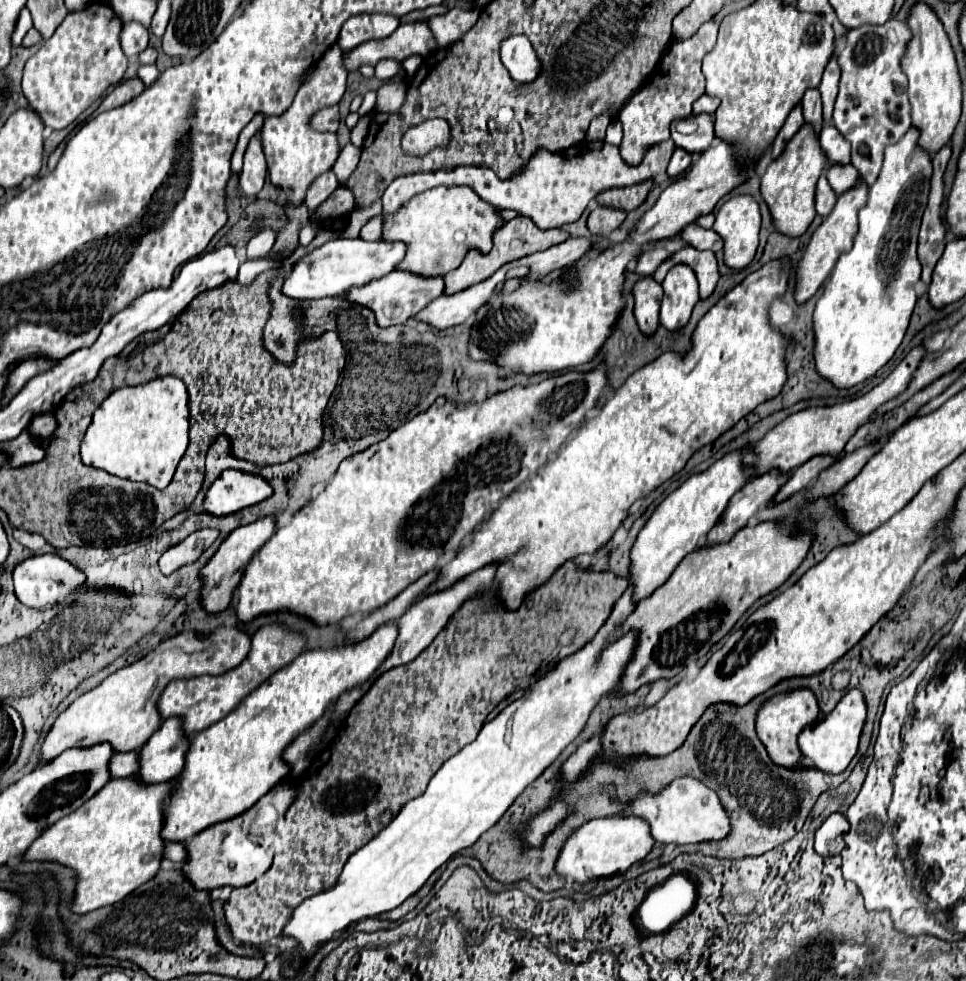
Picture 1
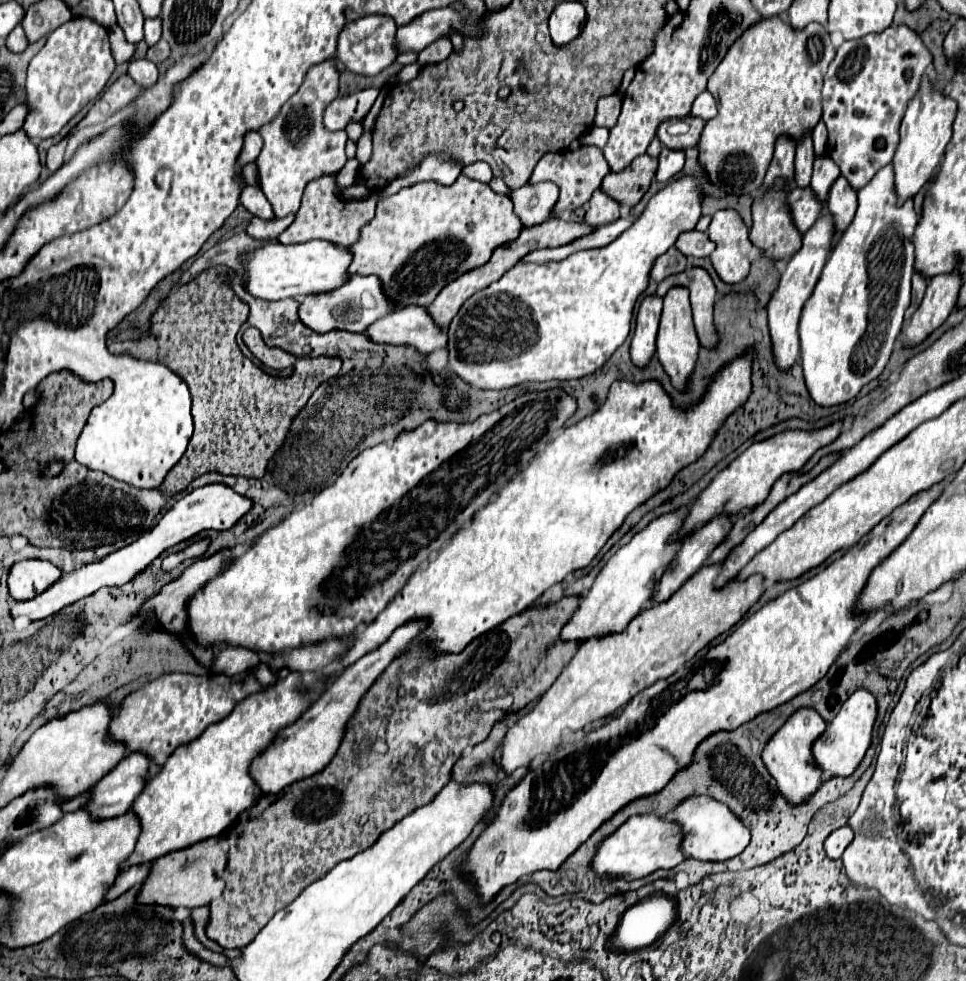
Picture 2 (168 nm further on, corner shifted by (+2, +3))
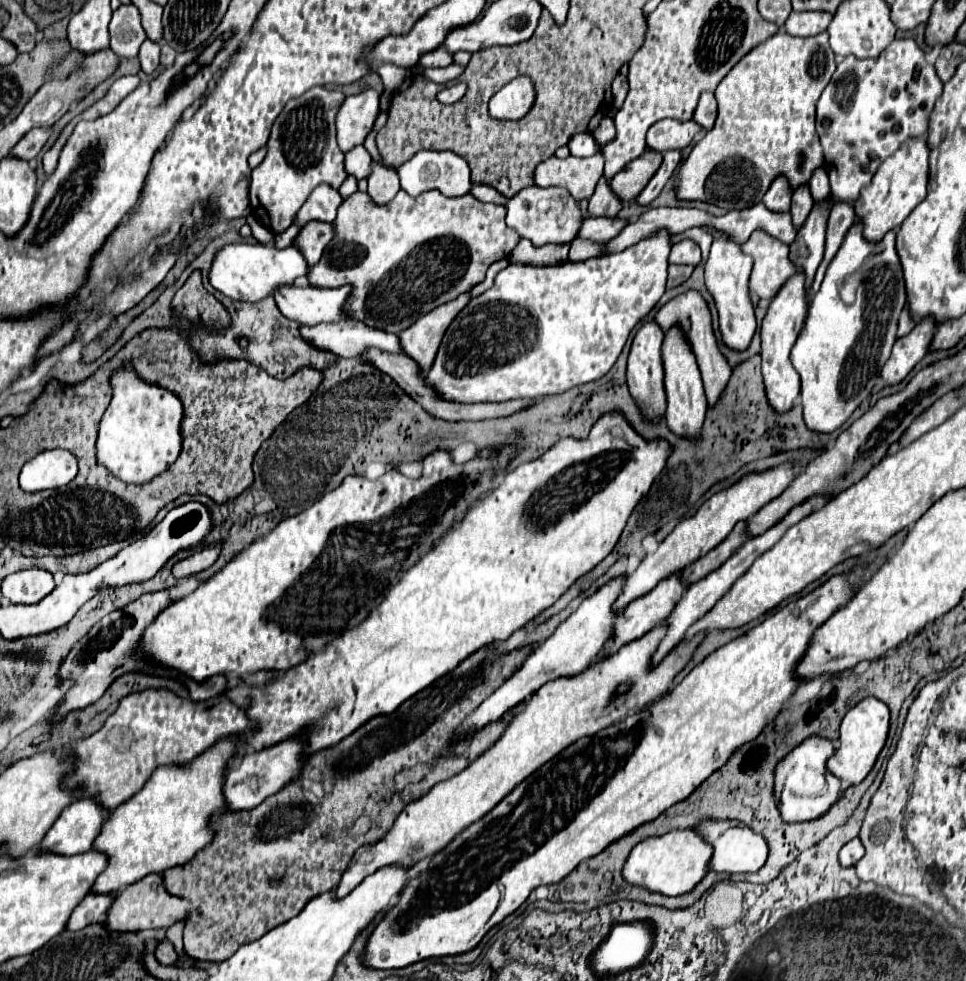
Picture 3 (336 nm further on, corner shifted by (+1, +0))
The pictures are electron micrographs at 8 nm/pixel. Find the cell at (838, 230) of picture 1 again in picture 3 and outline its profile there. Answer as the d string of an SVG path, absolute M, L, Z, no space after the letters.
M799 270L781 286L781 290L771 300L769 310L763 318L763 326L761 326L763 380L765 380L769 404L777 412L789 410L799 396L799 374L789 360L789 352L791 352L791 346L797 340L797 334L807 316L807 306L809 306L809 300L807 300L807 288L805 288L805 274L803 274L803 270Z

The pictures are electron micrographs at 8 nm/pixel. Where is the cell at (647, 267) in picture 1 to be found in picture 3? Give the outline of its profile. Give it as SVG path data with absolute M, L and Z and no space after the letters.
M669 264L669 278L667 278L667 288L675 288L679 284L683 284L693 272L693 266L675 266Z

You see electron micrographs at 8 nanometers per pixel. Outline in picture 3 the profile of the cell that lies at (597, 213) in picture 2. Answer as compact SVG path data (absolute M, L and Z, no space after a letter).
M601 178L601 182L595 188L595 194L589 200L589 216L617 216L617 212L621 210L621 200L611 192L609 182L605 178Z

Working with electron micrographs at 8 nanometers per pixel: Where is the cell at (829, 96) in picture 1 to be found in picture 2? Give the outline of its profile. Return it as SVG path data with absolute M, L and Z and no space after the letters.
M820 121L820 123L816 125L816 129L812 131L812 143L814 143L816 155L826 155L826 135L828 135L828 131L826 131L824 123Z

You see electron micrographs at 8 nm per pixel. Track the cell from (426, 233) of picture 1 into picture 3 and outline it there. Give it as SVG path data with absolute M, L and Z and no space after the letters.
M399 190L391 202L381 206L375 204L369 194L355 192L341 204L335 220L337 234L333 242L329 242L329 250L325 250L321 262L309 270L309 282L321 288L351 284L353 298L349 300L347 310L355 320L373 328L401 332L423 314L483 282L487 268L495 260L511 254L521 236L505 224L505 212L505 206L479 202L473 194L443 196L439 190L429 190L411 198L405 190Z

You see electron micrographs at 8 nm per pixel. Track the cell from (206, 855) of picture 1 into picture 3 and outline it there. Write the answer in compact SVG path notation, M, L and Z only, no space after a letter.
M149 874L115 894L115 902L107 914L105 924L109 926L109 930L117 930L117 932L125 932L125 930L137 932L137 930L149 930L149 928L159 928L159 926L169 928L175 922L185 920L185 916L189 914L189 908L191 908L191 900L173 896L167 892L161 874Z

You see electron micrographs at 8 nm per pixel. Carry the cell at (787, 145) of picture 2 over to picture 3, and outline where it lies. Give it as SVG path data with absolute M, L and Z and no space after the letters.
M777 176L773 180L773 184L769 186L769 190L765 192L763 196L763 204L769 208L769 210L789 210L791 206L791 194L793 194L793 188L789 184L789 180L785 176Z

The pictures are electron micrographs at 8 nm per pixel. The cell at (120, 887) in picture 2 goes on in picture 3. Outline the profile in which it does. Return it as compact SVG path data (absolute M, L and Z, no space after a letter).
M87 894L81 906L77 906L75 914L71 914L67 922L67 930L81 930L87 924L105 920L109 908L113 904L113 894Z

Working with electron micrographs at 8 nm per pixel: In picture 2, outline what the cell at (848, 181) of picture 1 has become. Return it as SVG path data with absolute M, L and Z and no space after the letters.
M838 177L828 195L828 211L836 223L836 239L852 223L856 211L856 191L844 177Z

